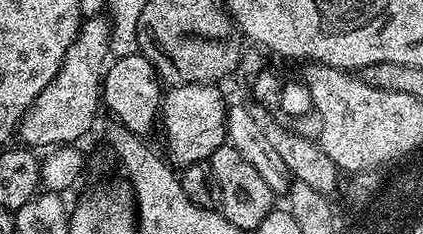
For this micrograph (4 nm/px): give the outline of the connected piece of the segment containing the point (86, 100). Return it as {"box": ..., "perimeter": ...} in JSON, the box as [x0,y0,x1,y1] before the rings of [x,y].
{"box":[16,17,112,149],"perimeter":[[[98,17],[96,19],[85,19],[81,24],[81,29],[77,33],[77,40],[71,45],[71,49],[67,49],[67,57],[63,57],[63,65],[59,69],[59,73],[51,81],[51,85],[47,85],[47,89],[43,89],[43,93],[39,93],[39,97],[35,97],[35,101],[27,109],[27,113],[21,119],[21,124],[17,126],[16,134],[21,135],[22,141],[20,141],[26,148],[40,149],[39,147],[45,147],[44,149],[54,149],[62,145],[73,145],[81,139],[89,130],[93,127],[93,122],[97,119],[97,107],[99,111],[99,104],[101,103],[101,80],[105,74],[105,68],[110,62],[111,54],[109,52],[109,39],[112,37],[112,29],[110,27],[110,20],[105,17]]]}

